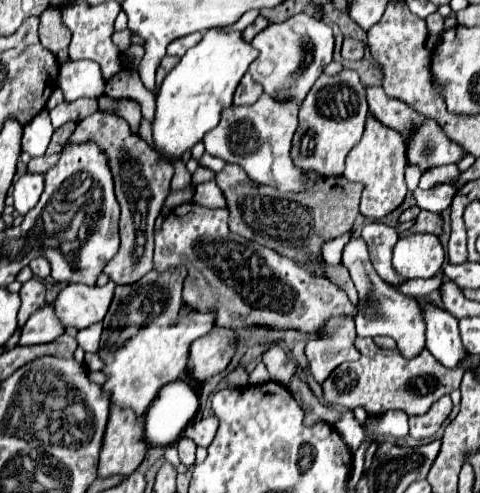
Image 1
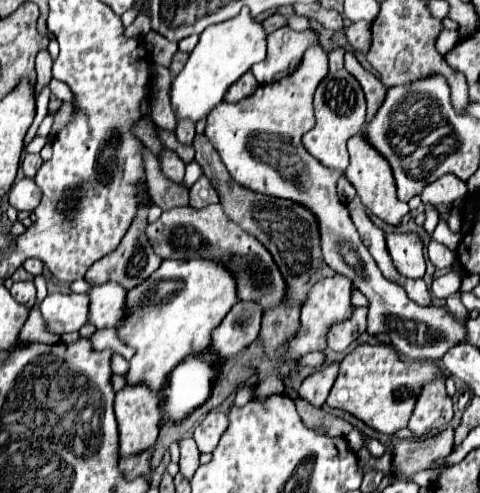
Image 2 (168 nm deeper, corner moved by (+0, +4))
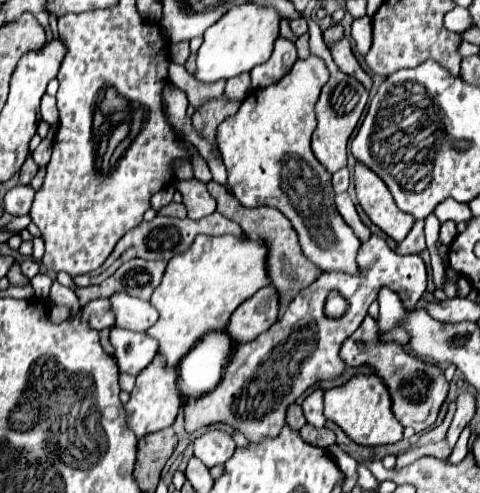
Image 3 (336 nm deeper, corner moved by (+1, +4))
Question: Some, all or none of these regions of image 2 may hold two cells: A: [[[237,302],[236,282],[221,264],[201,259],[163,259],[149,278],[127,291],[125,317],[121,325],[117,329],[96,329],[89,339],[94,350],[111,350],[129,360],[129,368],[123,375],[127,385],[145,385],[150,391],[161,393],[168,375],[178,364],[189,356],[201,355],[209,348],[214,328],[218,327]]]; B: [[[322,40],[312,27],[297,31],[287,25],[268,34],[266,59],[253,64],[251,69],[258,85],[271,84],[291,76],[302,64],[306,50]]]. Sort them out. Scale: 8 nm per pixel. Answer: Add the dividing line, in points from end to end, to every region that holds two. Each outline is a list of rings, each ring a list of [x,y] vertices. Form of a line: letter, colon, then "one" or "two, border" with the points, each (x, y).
A: two, border (117, 329), (117, 335), (134, 351), (129, 360)
B: one

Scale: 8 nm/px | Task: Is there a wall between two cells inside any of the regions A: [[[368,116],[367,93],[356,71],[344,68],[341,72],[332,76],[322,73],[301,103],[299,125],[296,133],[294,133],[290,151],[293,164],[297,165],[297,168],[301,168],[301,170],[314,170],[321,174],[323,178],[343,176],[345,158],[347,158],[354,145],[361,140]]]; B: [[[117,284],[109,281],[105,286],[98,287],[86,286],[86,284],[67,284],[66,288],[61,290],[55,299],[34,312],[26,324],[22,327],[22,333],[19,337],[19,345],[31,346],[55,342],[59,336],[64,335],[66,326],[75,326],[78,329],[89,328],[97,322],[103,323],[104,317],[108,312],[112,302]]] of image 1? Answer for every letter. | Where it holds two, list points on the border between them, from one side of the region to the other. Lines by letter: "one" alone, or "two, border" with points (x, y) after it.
A: one
B: two, border (51, 301), (55, 315), (65, 326)

